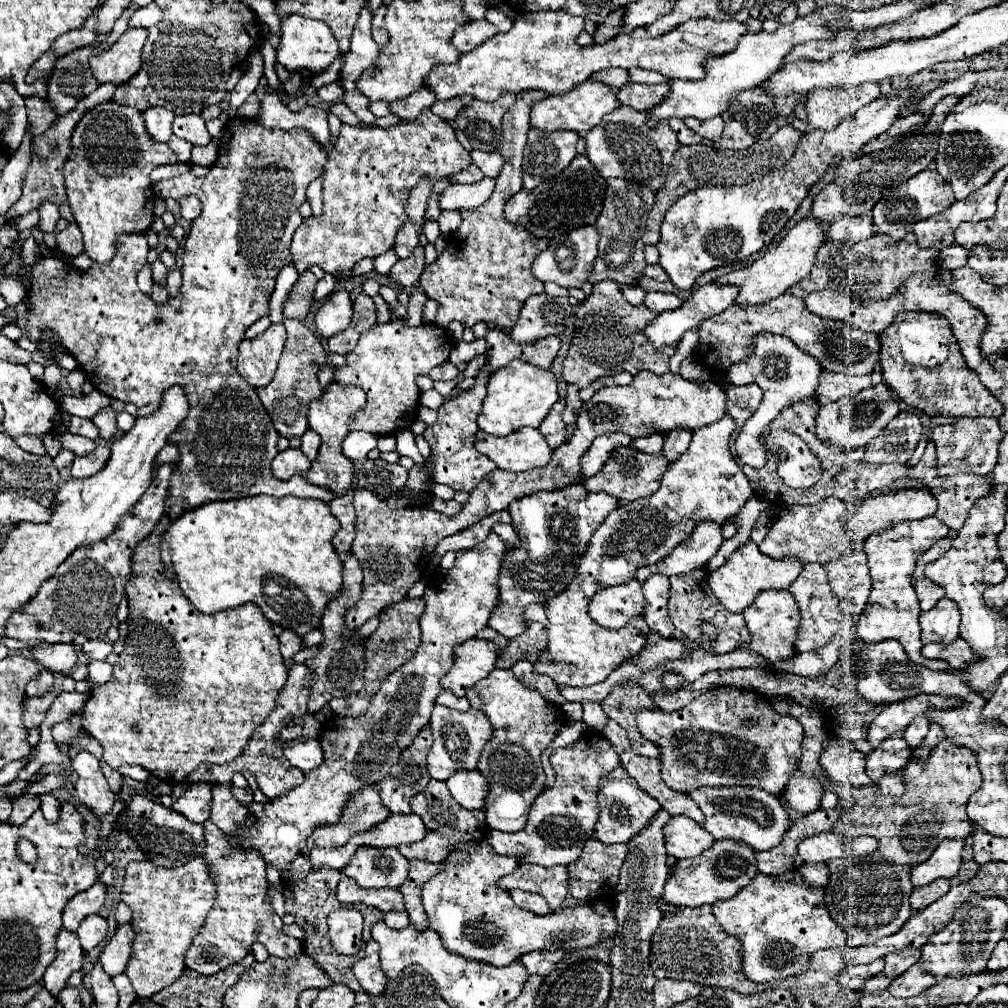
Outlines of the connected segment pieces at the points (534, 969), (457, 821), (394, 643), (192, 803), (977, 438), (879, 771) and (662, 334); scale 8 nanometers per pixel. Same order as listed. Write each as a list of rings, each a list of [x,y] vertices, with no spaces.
[[[556,950],[556,952],[530,952],[524,954],[520,960],[524,962],[528,974],[548,974],[552,970],[558,968],[558,964],[568,956],[568,952],[564,950]]]
[[[430,780],[426,790],[412,798],[410,806],[412,806],[412,812],[418,814],[424,820],[424,824],[428,828],[428,834],[418,842],[398,846],[398,852],[404,858],[408,858],[408,860],[418,858],[418,860],[424,860],[424,862],[442,862],[448,856],[452,846],[456,846],[460,842],[480,840],[480,838],[488,836],[488,826],[486,826],[486,820],[484,820],[484,810],[466,810],[466,808],[462,808],[452,798],[450,790],[446,788],[446,782]]]
[[[406,598],[396,606],[388,606],[382,610],[380,614],[380,626],[378,630],[368,636],[368,646],[366,646],[366,658],[368,658],[368,666],[364,672],[364,690],[358,692],[358,696],[362,696],[364,700],[354,700],[354,696],[332,700],[330,708],[336,716],[360,716],[364,714],[364,710],[368,708],[372,696],[380,690],[380,684],[384,682],[384,678],[388,674],[392,674],[394,670],[398,670],[406,660],[410,660],[416,652],[416,648],[420,646],[420,626],[418,626],[418,618],[422,616],[424,610],[424,600],[422,598]]]
[[[192,784],[174,804],[172,810],[190,818],[190,822],[204,824],[210,818],[210,784]]]
[[[960,418],[956,424],[940,426],[932,432],[936,442],[938,466],[964,466],[976,474],[990,474],[998,462],[998,444],[1004,434],[994,418]]]
[[[896,734],[866,756],[868,776],[874,782],[878,782],[886,774],[900,774],[900,770],[908,766],[910,756],[912,756],[912,750],[908,748],[906,740],[900,734]]]
[[[708,282],[704,286],[698,286],[696,290],[692,290],[690,294],[690,300],[686,300],[680,308],[676,310],[670,310],[670,312],[662,312],[652,324],[648,324],[644,328],[644,336],[648,340],[652,340],[652,344],[656,348],[662,348],[662,346],[668,346],[668,344],[676,344],[682,340],[684,332],[694,328],[694,326],[700,326],[704,320],[720,314],[722,310],[726,310],[738,296],[738,286],[720,286],[718,282]]]

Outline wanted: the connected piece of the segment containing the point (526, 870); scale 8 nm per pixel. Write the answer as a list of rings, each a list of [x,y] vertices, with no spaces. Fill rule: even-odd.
[[[518,864],[518,868],[496,882],[498,888],[520,888],[526,892],[536,892],[552,904],[552,910],[558,910],[568,894],[568,868],[566,866],[536,866],[536,864]]]

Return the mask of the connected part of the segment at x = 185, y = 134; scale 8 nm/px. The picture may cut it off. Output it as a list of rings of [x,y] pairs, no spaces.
[[[188,114],[188,116],[176,116],[174,118],[174,134],[192,146],[206,146],[210,144],[212,136],[206,130],[206,124],[202,116]]]

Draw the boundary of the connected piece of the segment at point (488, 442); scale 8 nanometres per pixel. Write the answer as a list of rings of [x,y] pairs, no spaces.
[[[518,430],[510,436],[478,432],[476,450],[490,458],[498,468],[512,472],[544,468],[552,460],[552,448],[538,430]]]

